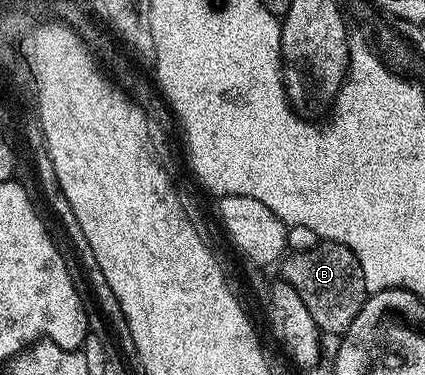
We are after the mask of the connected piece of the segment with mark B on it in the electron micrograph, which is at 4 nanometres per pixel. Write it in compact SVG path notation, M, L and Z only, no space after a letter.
M319 243L313 249L291 252L281 265L281 280L287 281L296 295L304 299L304 307L308 307L308 315L316 319L318 330L326 335L345 333L368 296L364 271L360 271L360 263L352 250L343 245Z

